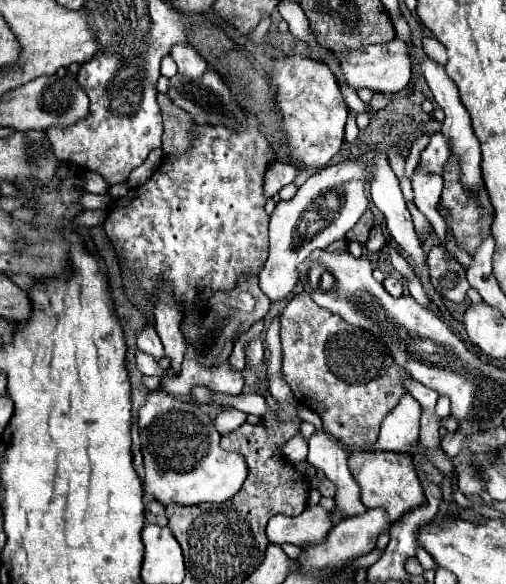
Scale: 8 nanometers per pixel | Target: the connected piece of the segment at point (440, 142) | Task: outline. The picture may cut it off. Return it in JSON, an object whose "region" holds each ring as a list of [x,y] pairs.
{"region":[[[435,133],[431,137],[431,143],[425,147],[425,151],[419,157],[419,167],[423,167],[429,173],[441,173],[449,155],[451,155],[449,137],[445,137],[443,133]]]}

